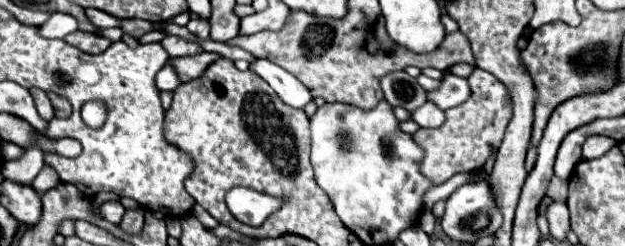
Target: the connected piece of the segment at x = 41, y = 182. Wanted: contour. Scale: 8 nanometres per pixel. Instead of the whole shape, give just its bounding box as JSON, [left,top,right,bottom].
[32,166,60,194]

